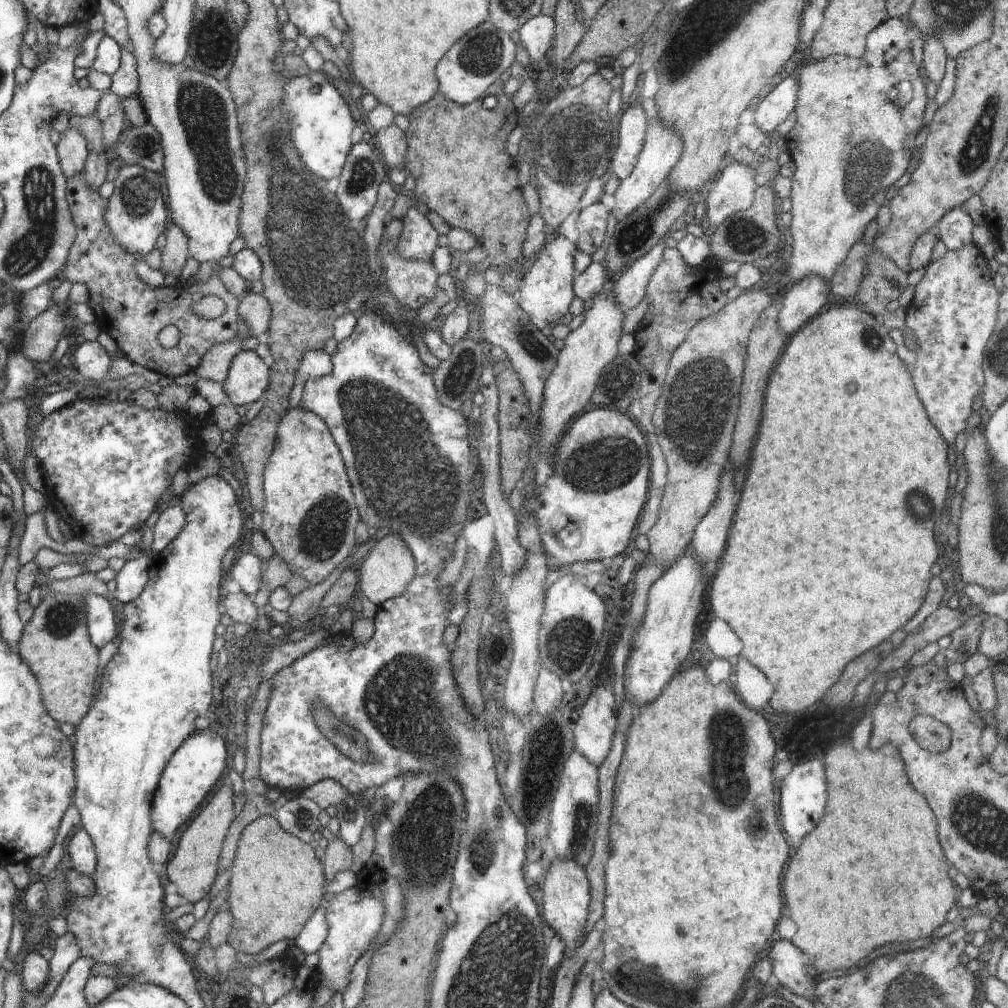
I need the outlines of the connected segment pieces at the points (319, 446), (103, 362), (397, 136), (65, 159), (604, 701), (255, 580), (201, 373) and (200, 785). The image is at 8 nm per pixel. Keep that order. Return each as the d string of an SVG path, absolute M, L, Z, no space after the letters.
M300 404L298 407L293 407L287 410L280 419L276 438L277 441L275 442L274 450L272 451L272 454L270 454L268 462L266 463L266 468L263 472L265 503L263 506L263 523L260 530L262 530L266 539L272 543L275 553L292 569L293 574L299 574L300 577L304 577L311 586L317 585L324 580L329 580L331 572L338 568L339 564L350 553L354 552L357 548L360 548L355 538L355 528L358 521L361 520L355 503L355 496L348 480L348 473L346 472L341 452L339 451L338 446L336 446L335 440L332 438L331 432L326 426L326 423L317 414L314 414L311 410L303 409L300 407Z
M85 341L74 352L74 366L79 374L88 380L105 380L104 376L112 366L113 358L98 341Z
M395 123L380 129L372 139L385 158L387 168L405 168L405 154L407 153L407 140L405 132Z
M69 126L69 129L61 134L56 148L66 180L72 180L80 175L89 155L86 139L81 135L81 132Z
M610 685L598 687L598 692L592 694L585 702L582 712L574 728L575 749L582 753L590 763L599 767L609 755L616 725L618 724L616 697Z
M256 553L243 554L231 566L229 579L234 579L241 586L241 591L253 597L262 587L260 580L263 578L261 560Z
M237 336L233 341L211 346L195 368L196 376L223 384L232 359L242 351L241 342Z
M210 728L195 730L178 750L174 751L162 771L152 801L153 830L170 839L184 822L190 820L194 810L210 794L210 790L223 775L224 768L226 768L226 744L222 736Z

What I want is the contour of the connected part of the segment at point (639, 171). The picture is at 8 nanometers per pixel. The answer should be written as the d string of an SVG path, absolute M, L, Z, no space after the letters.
M654 99L644 100L640 102L645 110L648 128L645 136L645 143L638 162L632 169L630 176L621 180L619 187L614 193L615 206L611 209L614 218L617 221L624 220L630 216L639 206L642 206L660 184L665 182L665 178L670 174L674 165L679 161L680 153L683 149L683 142L677 131L666 127L657 114L656 101Z

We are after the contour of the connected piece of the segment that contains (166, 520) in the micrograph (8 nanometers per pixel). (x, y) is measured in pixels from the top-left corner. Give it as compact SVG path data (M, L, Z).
M168 507L163 510L154 525L154 539L149 551L154 555L164 550L178 536L179 530L182 530L185 522L185 514L182 507Z

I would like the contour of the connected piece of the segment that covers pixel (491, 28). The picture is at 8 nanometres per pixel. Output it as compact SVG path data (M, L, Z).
M489 20L484 21L462 36L436 65L439 92L462 106L478 100L514 64L516 48L516 43L506 31L494 26Z

